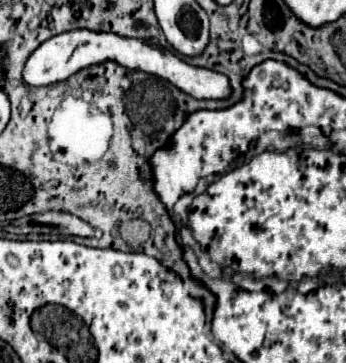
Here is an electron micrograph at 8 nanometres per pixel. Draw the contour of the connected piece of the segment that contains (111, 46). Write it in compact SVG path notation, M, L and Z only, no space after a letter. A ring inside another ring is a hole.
M71 30L71 32L63 32L57 34L49 40L45 40L25 62L23 68L23 80L29 86L51 86L55 82L61 82L65 78L69 78L71 74L91 66L91 64L101 64L105 60L115 60L121 66L129 68L129 70L141 70L153 76L159 76L167 82L171 82L173 86L177 86L179 90L183 90L185 94L193 96L193 98L215 98L215 100L227 100L231 96L231 84L229 78L221 72L213 72L207 68L195 68L189 66L187 62L183 62L179 56L175 56L169 50L157 48L145 40L137 40L137 38L121 38L117 34L107 34L107 32L91 32L91 30Z

